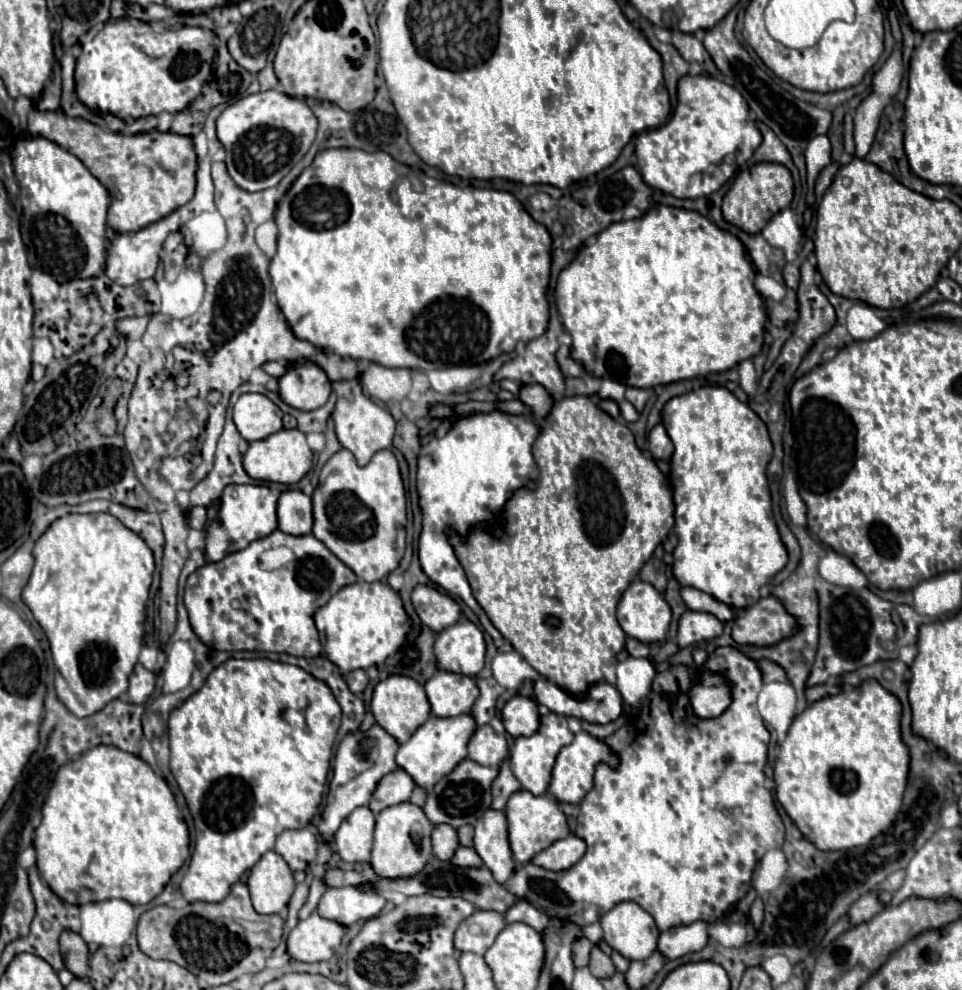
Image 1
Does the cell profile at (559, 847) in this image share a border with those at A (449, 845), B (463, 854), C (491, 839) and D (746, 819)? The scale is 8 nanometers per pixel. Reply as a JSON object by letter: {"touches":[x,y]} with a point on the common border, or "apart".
{"A":"apart","B":"apart","C":"apart","D":{"touches":[571,865]}}

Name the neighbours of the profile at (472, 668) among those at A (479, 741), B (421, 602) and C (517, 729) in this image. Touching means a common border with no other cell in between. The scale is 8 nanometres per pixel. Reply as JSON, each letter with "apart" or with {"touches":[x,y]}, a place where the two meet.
{"A":"apart","B":{"touches":[449,625]},"C":"apart"}

